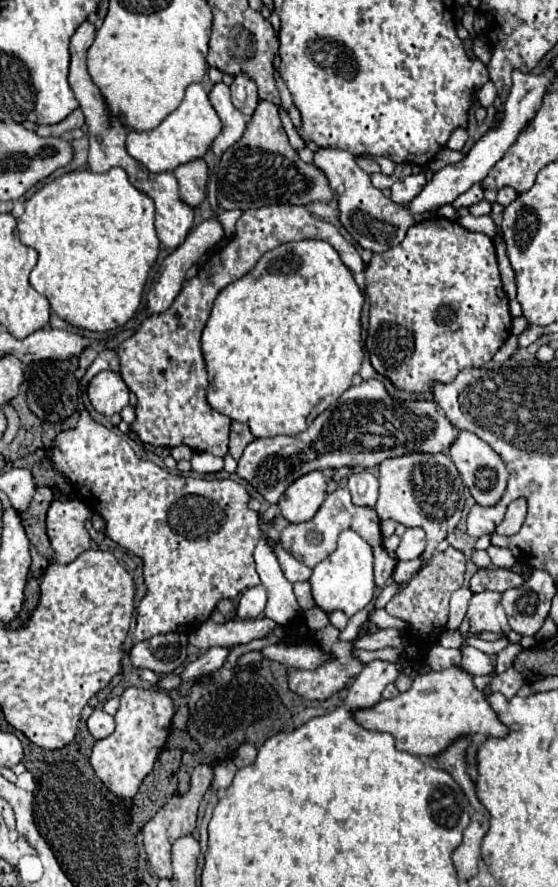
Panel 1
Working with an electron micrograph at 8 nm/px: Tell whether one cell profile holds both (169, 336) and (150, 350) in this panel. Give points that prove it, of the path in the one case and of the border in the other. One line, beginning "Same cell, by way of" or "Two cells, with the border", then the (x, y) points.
Same cell, by way of (158, 341)

